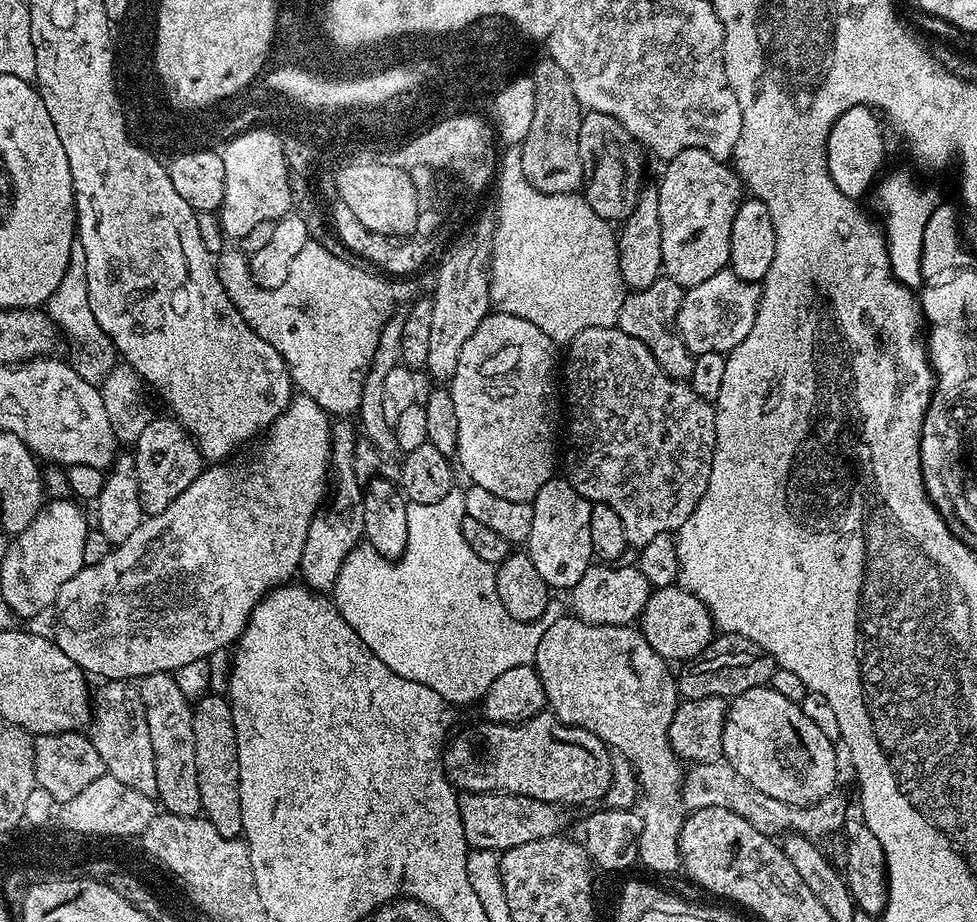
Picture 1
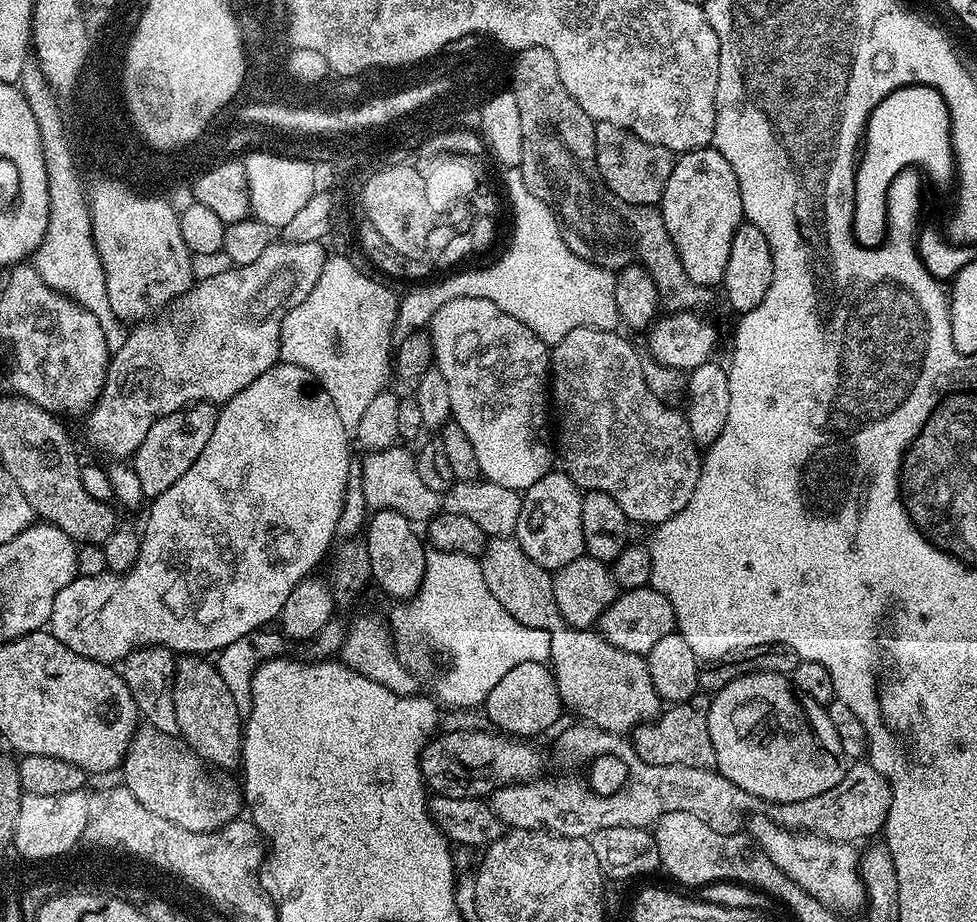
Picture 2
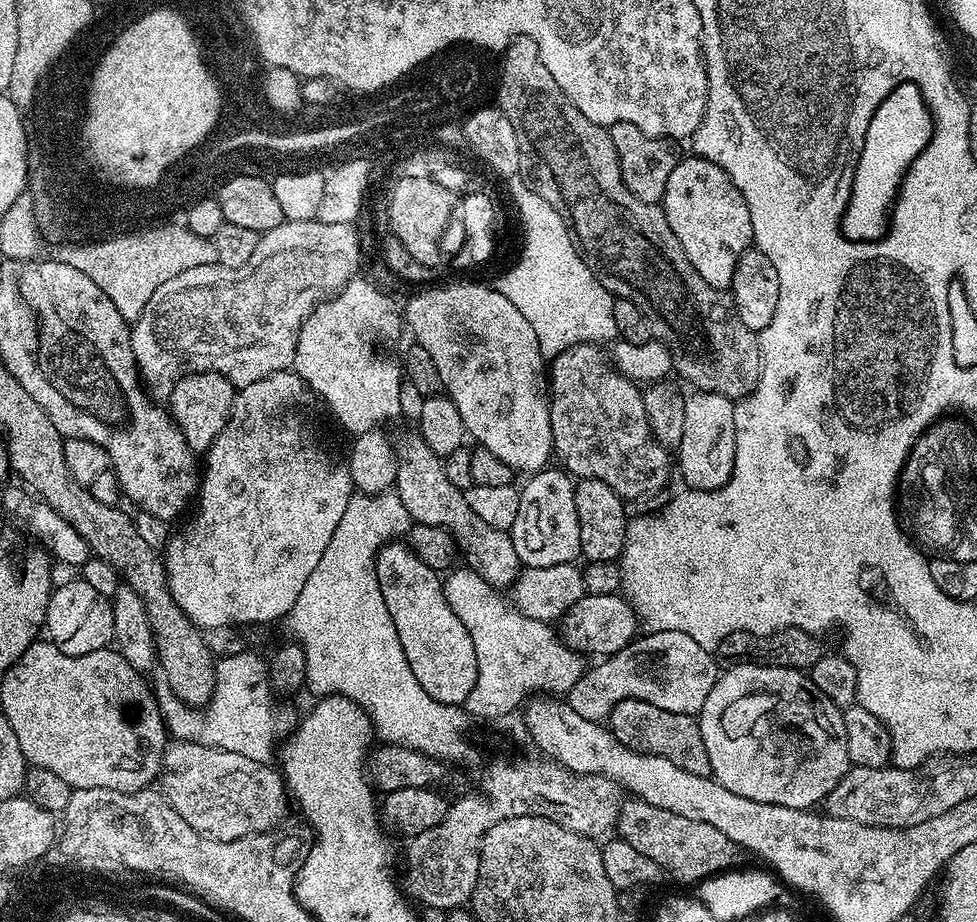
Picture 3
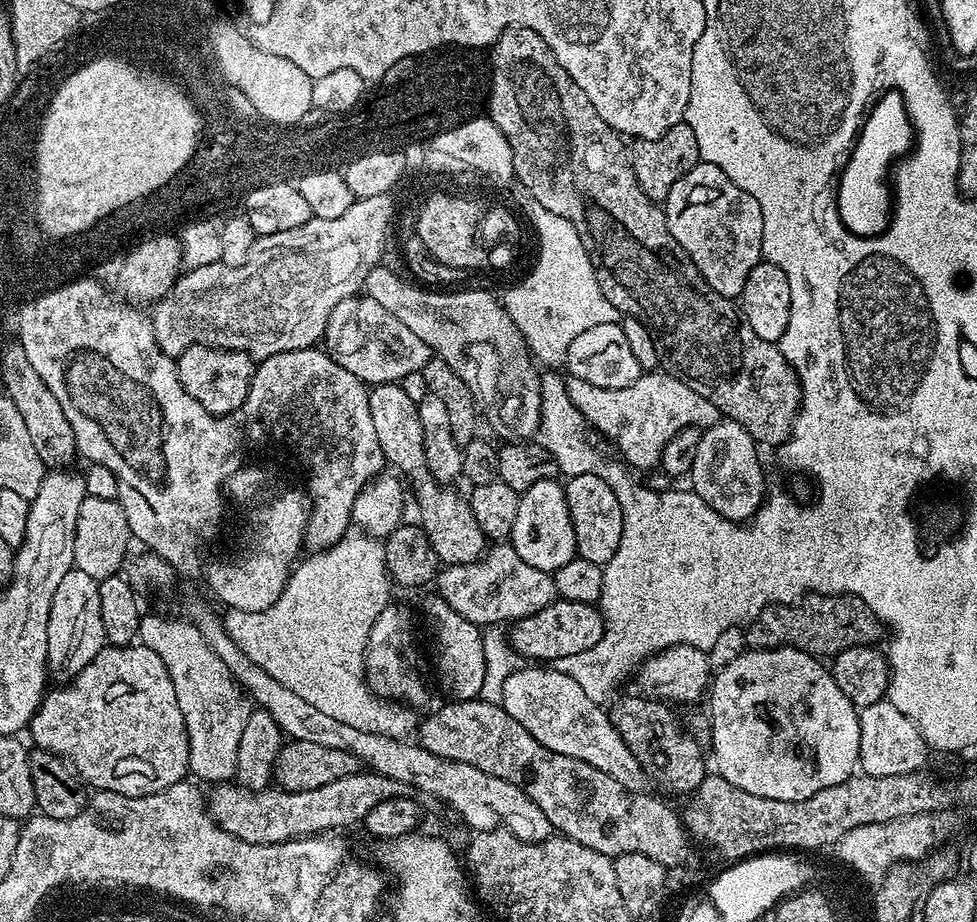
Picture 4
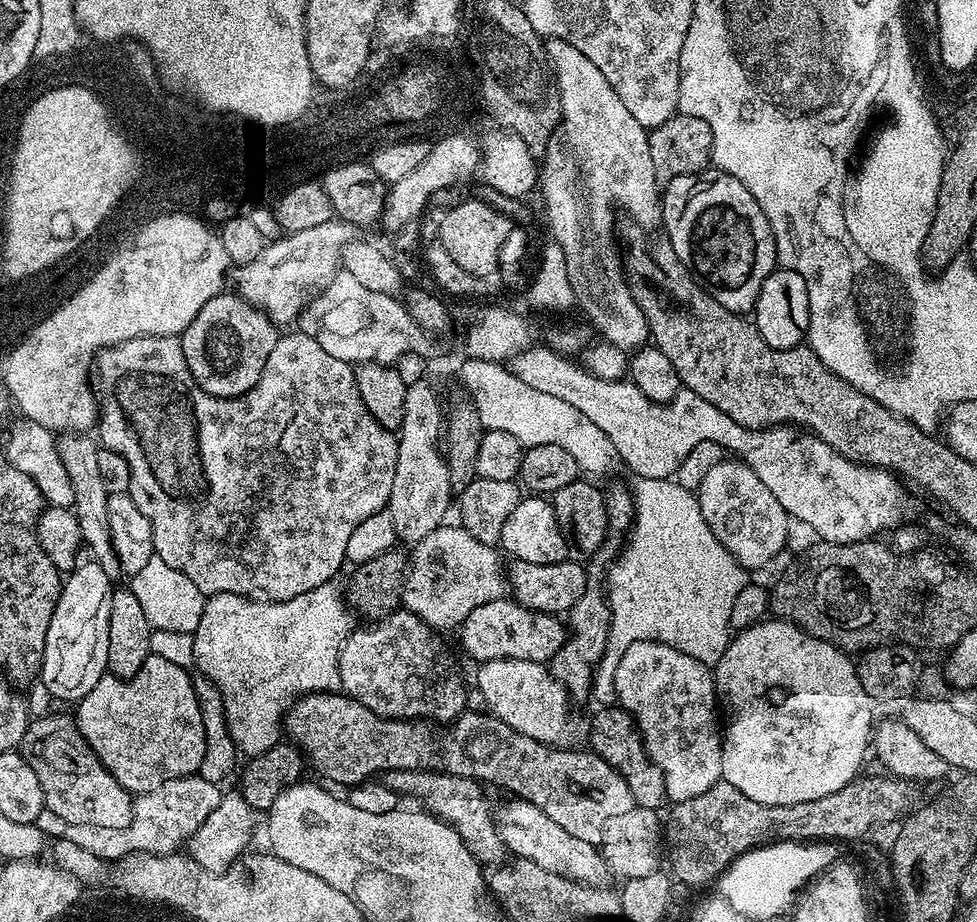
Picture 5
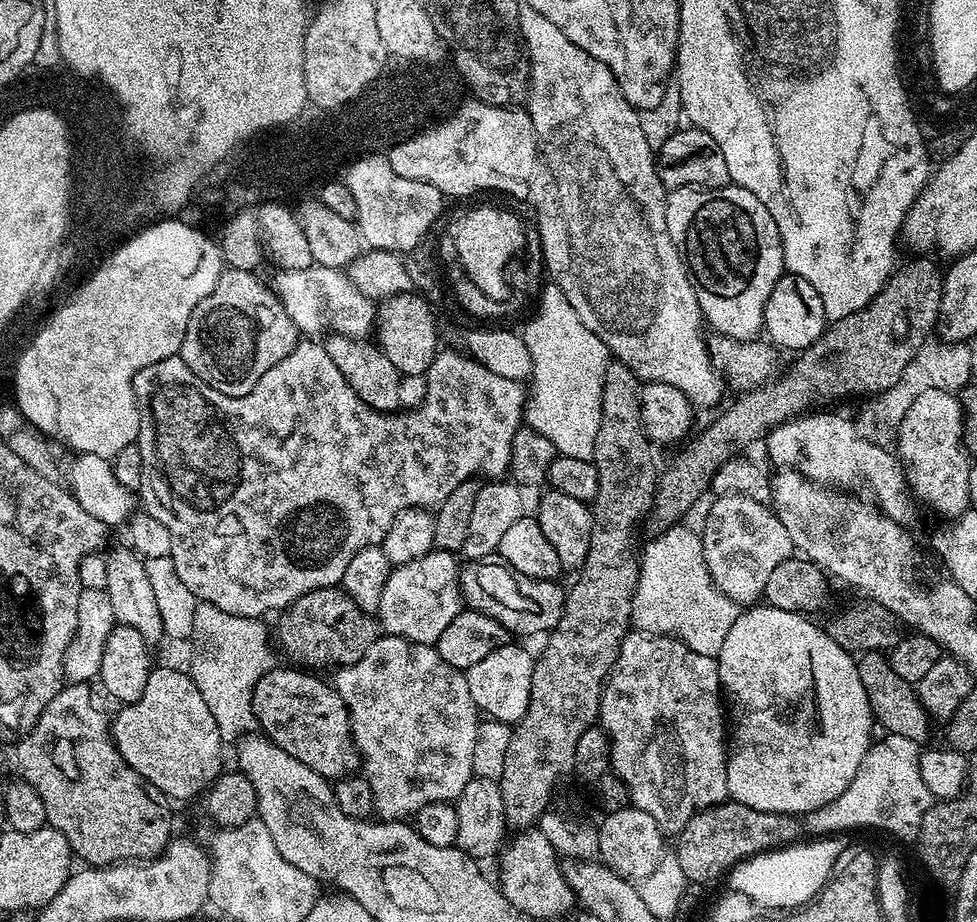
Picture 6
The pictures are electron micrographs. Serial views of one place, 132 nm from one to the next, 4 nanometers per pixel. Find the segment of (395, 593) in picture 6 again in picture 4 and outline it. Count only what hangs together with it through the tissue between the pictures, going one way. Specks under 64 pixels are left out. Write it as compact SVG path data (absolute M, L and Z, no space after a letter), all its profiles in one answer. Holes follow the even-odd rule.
M496 542L485 551L481 559L465 564L449 564L437 571L434 588L450 606L450 610L458 610L462 618L481 626L504 626L509 622L515 622L542 610L557 599L556 587L551 575L518 558L518 554L512 549L511 543Z

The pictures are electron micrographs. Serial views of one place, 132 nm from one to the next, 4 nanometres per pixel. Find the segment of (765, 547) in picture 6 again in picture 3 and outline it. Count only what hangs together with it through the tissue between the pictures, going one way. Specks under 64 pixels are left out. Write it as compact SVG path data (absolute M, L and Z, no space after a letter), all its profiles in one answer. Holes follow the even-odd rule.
M693 391L685 399L686 418L682 421L682 442L678 449L678 476L684 479L683 487L694 492L709 492L721 488L734 470L734 410L735 403L722 394Z

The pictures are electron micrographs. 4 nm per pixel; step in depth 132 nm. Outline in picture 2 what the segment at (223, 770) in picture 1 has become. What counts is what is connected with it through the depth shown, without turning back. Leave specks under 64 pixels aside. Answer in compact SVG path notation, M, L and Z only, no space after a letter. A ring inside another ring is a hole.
M184 654L177 659L174 711L178 717L179 739L187 744L205 765L216 770L228 770L224 768L232 768L235 764L237 767L241 763L242 711L235 705L229 687L211 659L200 654Z

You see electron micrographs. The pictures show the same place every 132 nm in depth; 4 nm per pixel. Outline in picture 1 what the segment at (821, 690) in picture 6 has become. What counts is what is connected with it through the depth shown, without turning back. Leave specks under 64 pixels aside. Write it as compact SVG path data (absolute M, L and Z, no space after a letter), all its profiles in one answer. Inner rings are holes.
M771 686L751 688L742 694L731 697L728 713L722 730L724 760L731 768L738 770L750 786L778 798L778 802L790 802L794 806L817 804L822 798L833 795L836 788L836 747L837 745L806 714L802 714L799 703L778 694Z

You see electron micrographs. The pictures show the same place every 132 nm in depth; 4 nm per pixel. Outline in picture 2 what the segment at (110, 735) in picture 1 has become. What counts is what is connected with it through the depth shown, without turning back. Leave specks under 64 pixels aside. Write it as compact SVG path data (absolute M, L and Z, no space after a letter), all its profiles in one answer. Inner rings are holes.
M146 722L137 727L128 747L128 753L124 755L123 772L123 787L128 788L130 794L134 794L134 798L138 798L138 802L142 802L146 810L150 810L150 814L158 814L166 818L166 822L174 822L191 832L216 832L241 815L242 788L237 781L235 784L234 781L228 781L224 777L227 775L213 774L204 761L194 755L187 744L181 742L176 736L167 736L162 730Z

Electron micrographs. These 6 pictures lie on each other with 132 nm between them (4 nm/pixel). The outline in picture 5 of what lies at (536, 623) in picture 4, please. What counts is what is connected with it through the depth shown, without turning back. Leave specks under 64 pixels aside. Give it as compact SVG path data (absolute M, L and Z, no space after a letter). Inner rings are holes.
M506 596L486 602L468 614L458 630L458 635L463 650L480 664L498 658L518 658L519 661L546 664L568 639L567 627L557 615L530 611L515 599Z

